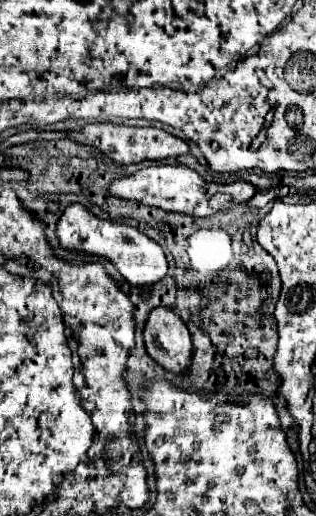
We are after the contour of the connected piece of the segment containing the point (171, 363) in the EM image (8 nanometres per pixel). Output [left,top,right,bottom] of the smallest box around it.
[144,309,192,375]

